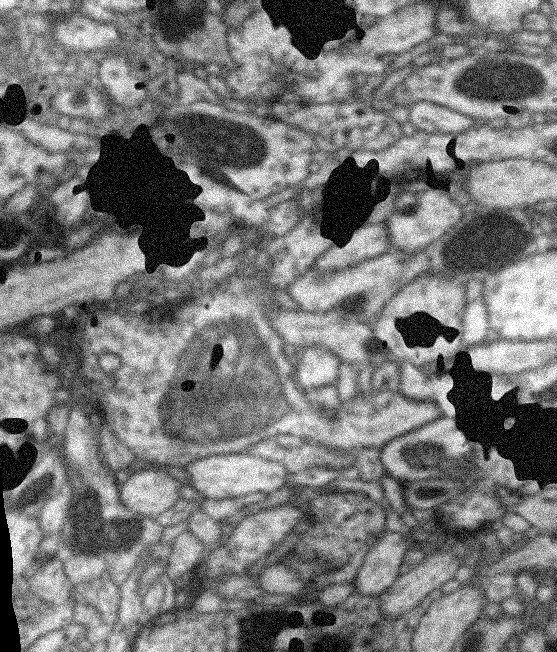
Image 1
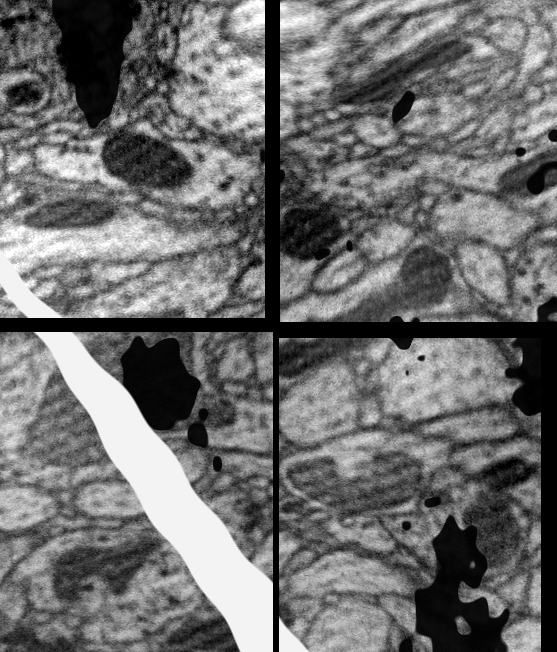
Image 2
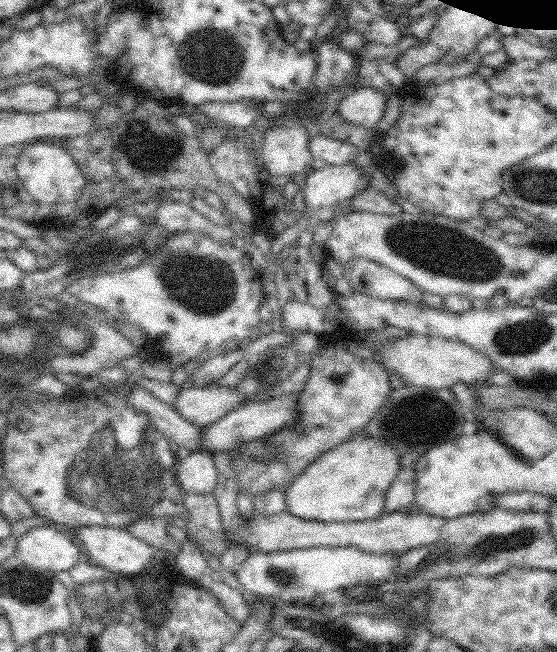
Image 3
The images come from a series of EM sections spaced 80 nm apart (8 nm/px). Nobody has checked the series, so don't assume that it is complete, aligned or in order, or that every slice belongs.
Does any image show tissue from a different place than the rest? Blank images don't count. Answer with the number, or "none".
none

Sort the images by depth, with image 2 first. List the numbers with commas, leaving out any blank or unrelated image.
2, 1, 3

